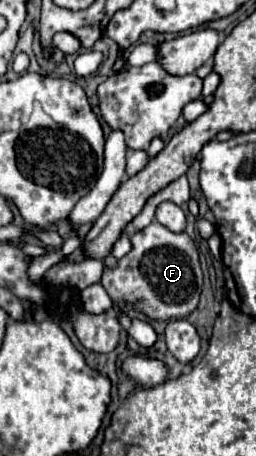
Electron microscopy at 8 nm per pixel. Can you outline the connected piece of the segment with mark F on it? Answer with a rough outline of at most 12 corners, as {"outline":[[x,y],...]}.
{"outline":[[154,220],[101,284],[152,320],[198,306],[202,270],[186,232]]}

